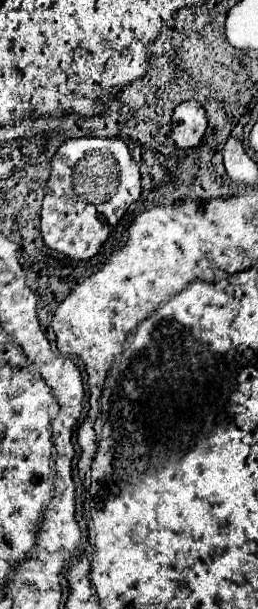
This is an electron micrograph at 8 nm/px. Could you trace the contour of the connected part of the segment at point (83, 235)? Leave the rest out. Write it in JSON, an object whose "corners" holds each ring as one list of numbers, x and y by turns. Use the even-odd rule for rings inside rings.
{"corners":[[68,139,54,153,50,179,44,185,42,239,72,259,92,259,140,193,140,169,122,139]]}

